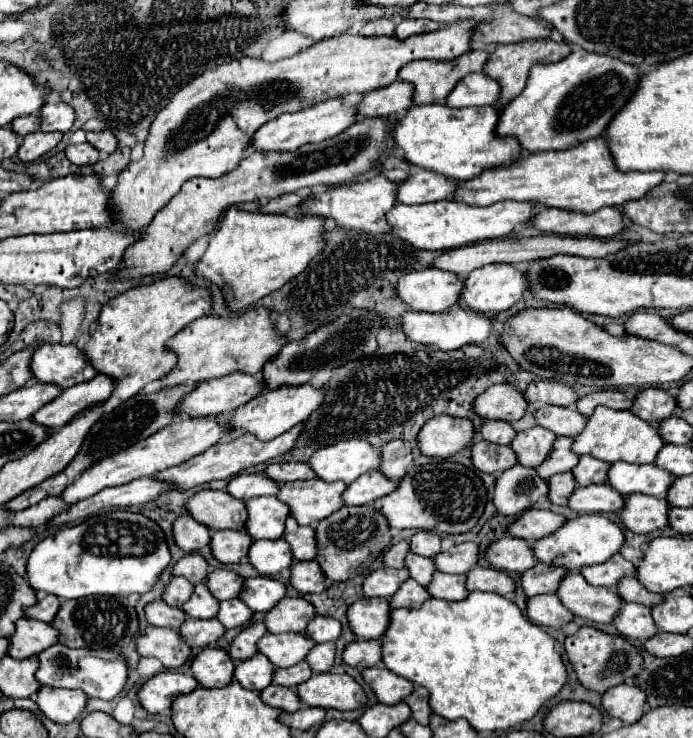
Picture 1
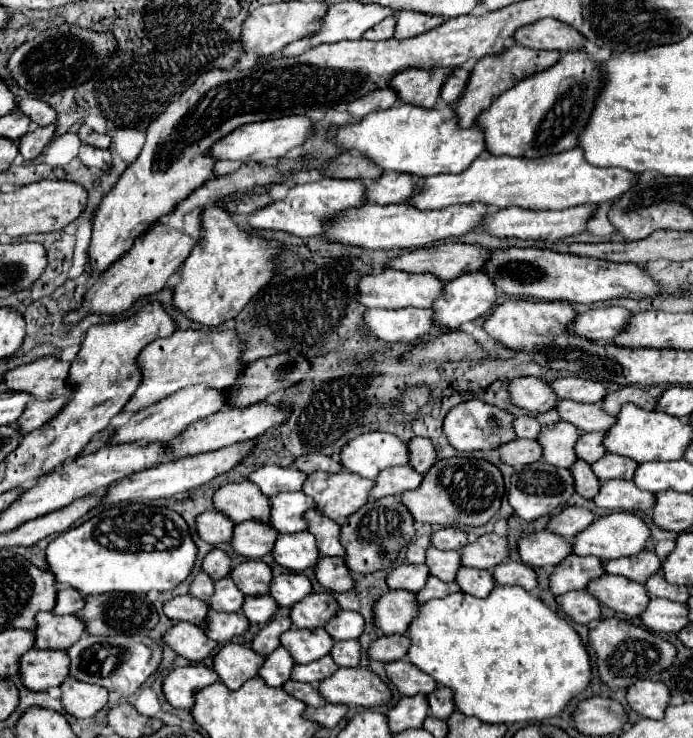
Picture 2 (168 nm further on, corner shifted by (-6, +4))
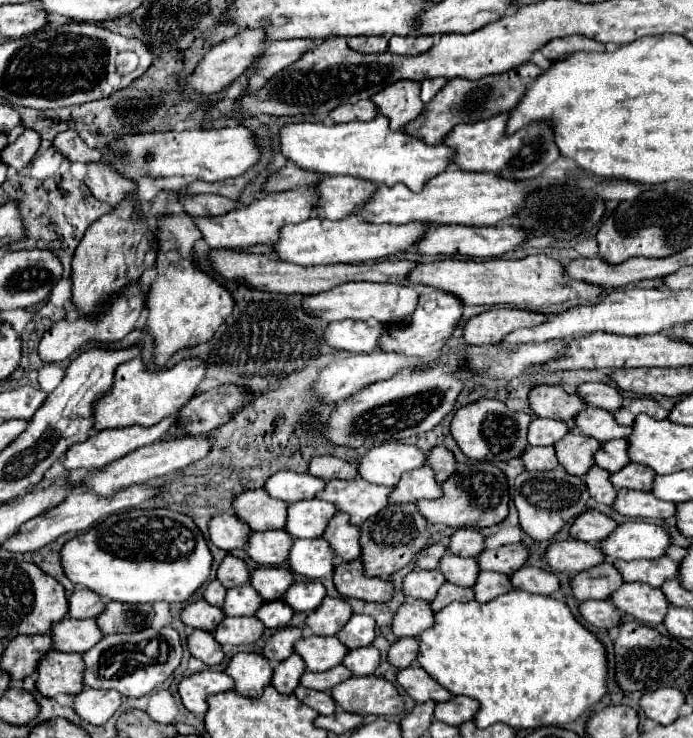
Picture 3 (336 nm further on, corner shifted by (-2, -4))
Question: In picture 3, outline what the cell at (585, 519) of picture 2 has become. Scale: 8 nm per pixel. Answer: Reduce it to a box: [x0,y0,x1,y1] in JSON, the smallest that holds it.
[569,511,617,545]

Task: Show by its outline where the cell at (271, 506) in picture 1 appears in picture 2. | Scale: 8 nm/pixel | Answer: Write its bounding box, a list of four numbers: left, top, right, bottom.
[271,493,315,533]

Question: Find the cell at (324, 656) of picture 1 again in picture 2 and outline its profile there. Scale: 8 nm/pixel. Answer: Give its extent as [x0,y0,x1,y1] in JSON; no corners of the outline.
[331,639,361,667]

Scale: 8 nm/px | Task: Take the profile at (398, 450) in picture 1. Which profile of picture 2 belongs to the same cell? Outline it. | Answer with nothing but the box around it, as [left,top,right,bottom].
[409,437,437,473]

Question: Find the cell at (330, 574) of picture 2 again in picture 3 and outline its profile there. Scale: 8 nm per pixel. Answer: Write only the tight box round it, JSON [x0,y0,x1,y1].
[333,561,393,601]

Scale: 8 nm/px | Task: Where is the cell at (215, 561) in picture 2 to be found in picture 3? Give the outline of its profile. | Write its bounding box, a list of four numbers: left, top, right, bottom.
[217,555,249,587]

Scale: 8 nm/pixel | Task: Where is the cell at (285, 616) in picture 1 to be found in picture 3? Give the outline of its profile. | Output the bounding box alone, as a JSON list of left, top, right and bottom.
[305,597,351,635]

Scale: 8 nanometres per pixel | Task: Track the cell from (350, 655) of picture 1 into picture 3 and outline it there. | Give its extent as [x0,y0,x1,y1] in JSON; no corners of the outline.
[387,639,417,669]

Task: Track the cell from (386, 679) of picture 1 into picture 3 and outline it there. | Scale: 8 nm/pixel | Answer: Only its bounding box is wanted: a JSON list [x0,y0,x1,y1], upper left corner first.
[397,667,451,703]

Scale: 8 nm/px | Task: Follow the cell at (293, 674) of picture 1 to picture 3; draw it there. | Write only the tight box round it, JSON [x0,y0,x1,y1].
[301,665,351,691]

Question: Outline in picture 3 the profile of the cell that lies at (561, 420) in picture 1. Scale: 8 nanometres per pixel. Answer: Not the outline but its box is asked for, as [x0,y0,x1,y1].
[575,407,631,443]

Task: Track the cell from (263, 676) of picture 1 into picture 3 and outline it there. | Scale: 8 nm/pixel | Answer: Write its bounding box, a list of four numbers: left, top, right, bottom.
[271,655,305,693]

